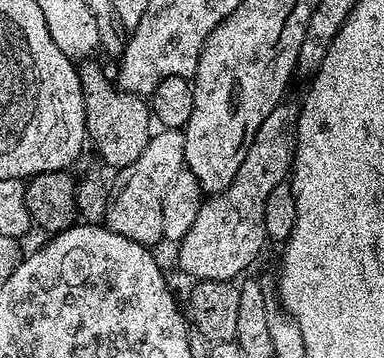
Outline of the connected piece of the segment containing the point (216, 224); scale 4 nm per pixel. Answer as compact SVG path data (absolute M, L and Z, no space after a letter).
M284 101L277 104L273 113L261 121L255 139L245 153L245 161L241 161L241 169L237 169L237 177L231 182L231 188L202 200L193 225L177 243L179 267L191 281L229 283L238 280L244 274L242 271L262 253L263 246L268 246L264 196L255 191L266 193L277 189L277 185L284 183L290 176L295 160L295 130L299 124L299 109L298 102Z

